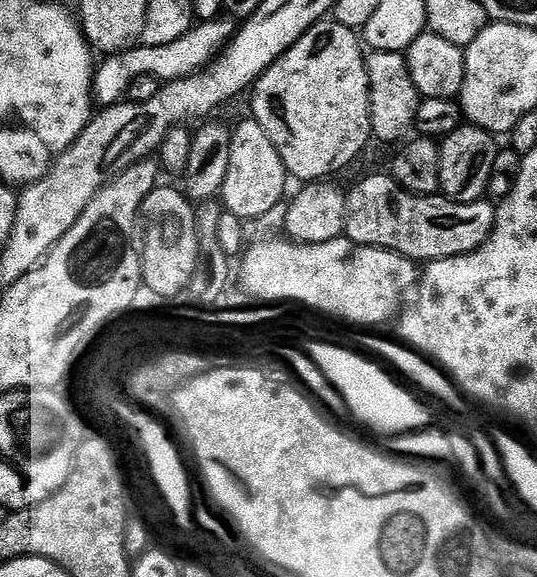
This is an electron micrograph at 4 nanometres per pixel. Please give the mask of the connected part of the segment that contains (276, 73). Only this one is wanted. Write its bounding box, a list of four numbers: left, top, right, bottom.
[251,20,373,183]

